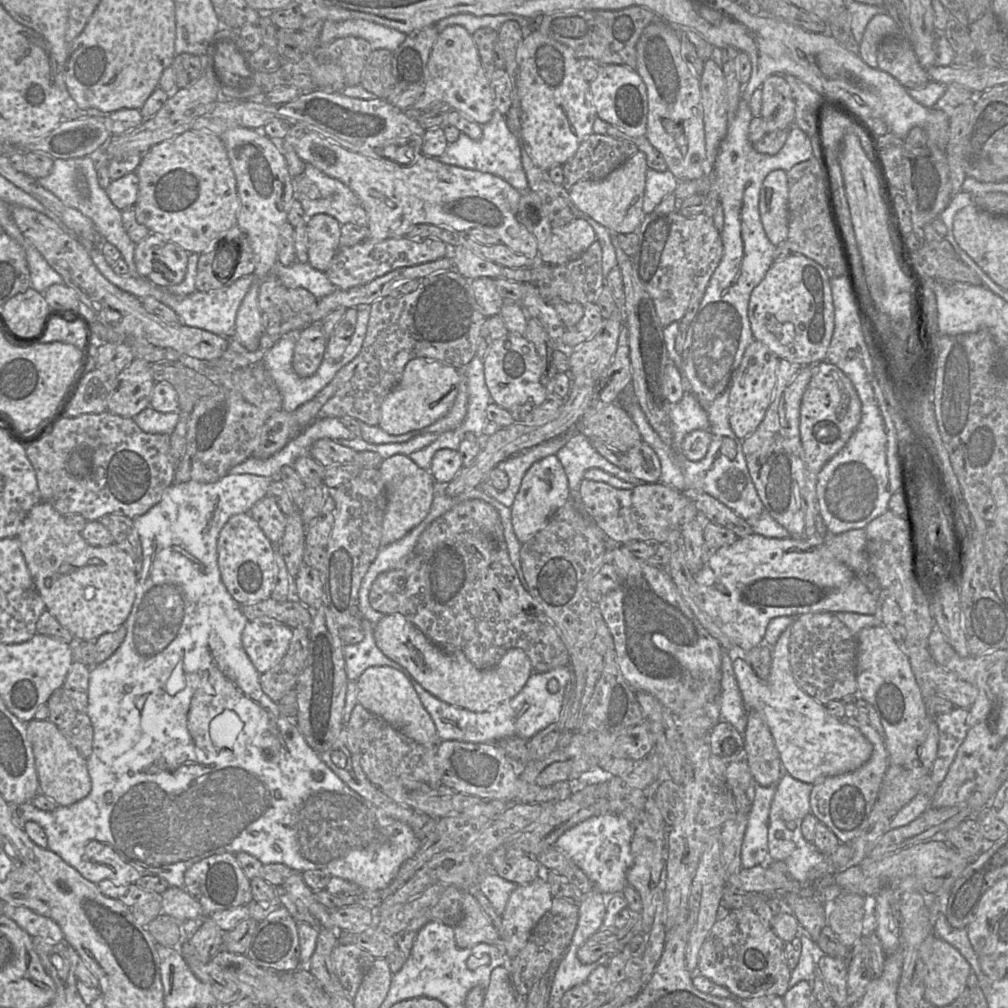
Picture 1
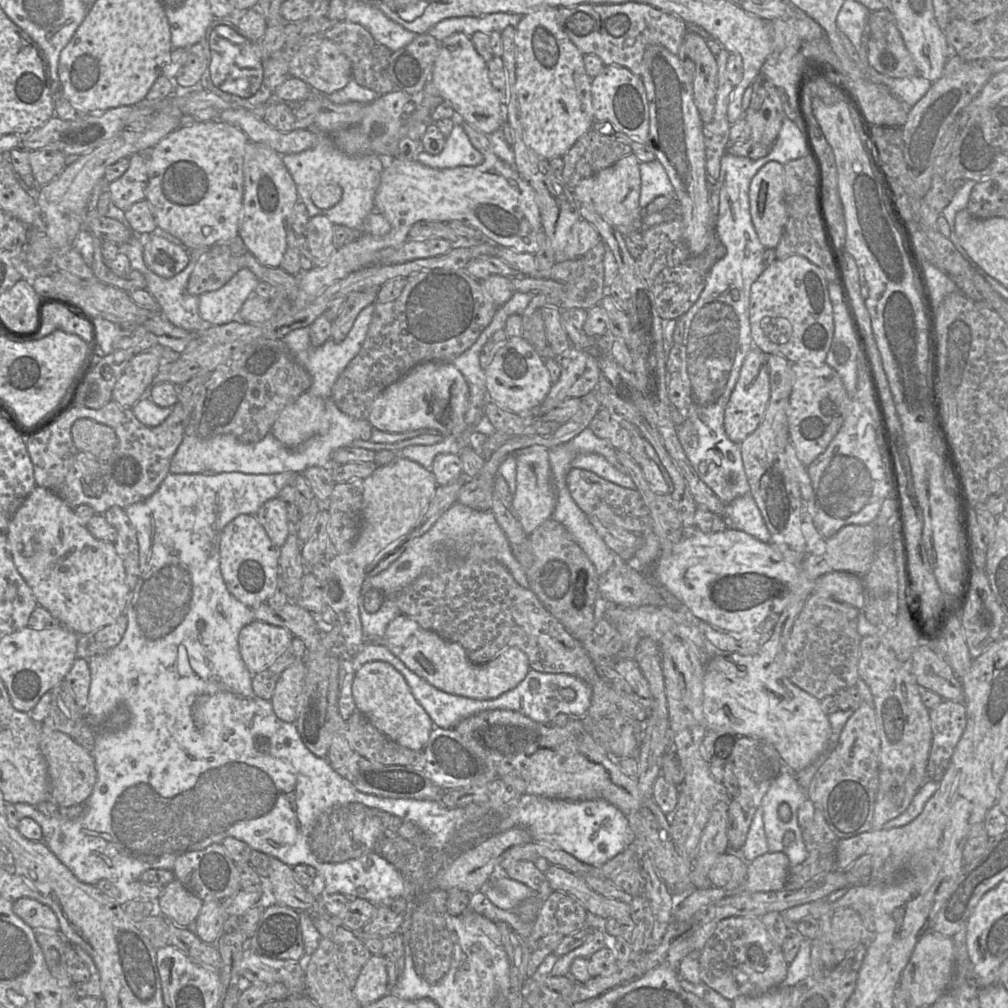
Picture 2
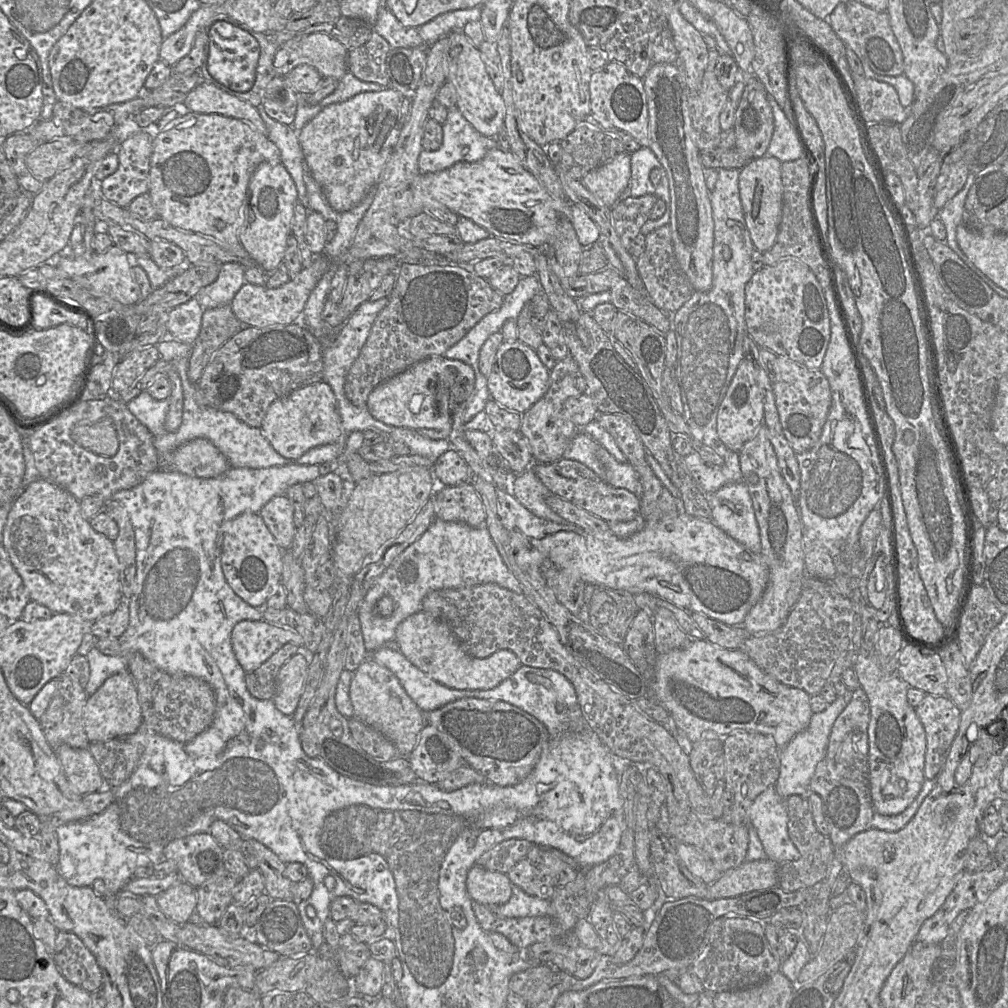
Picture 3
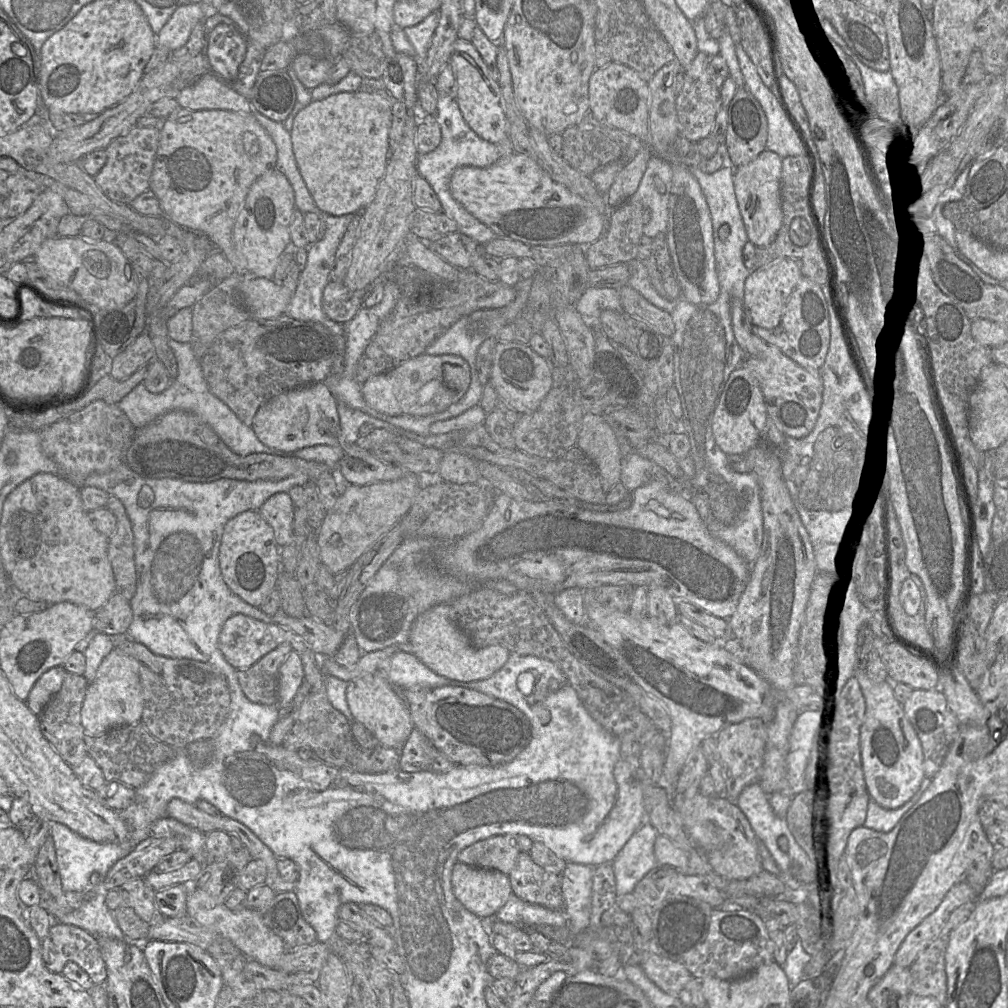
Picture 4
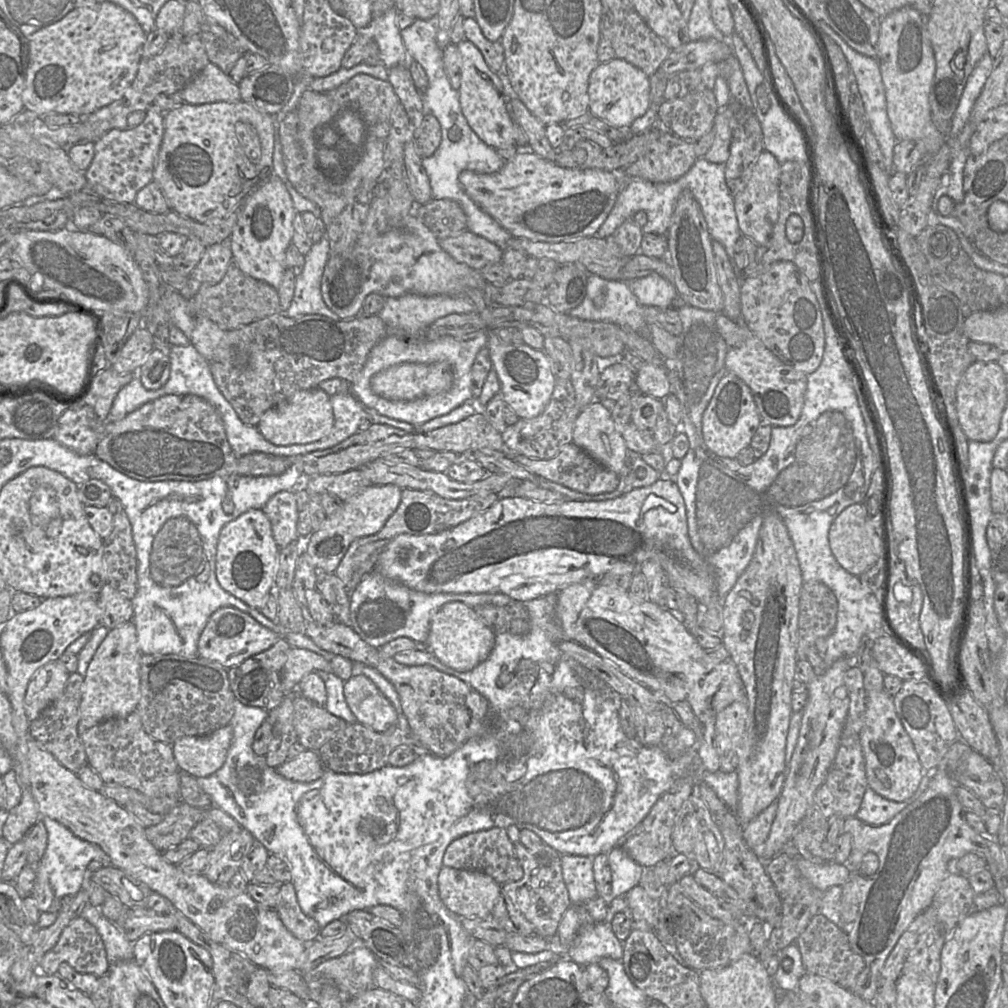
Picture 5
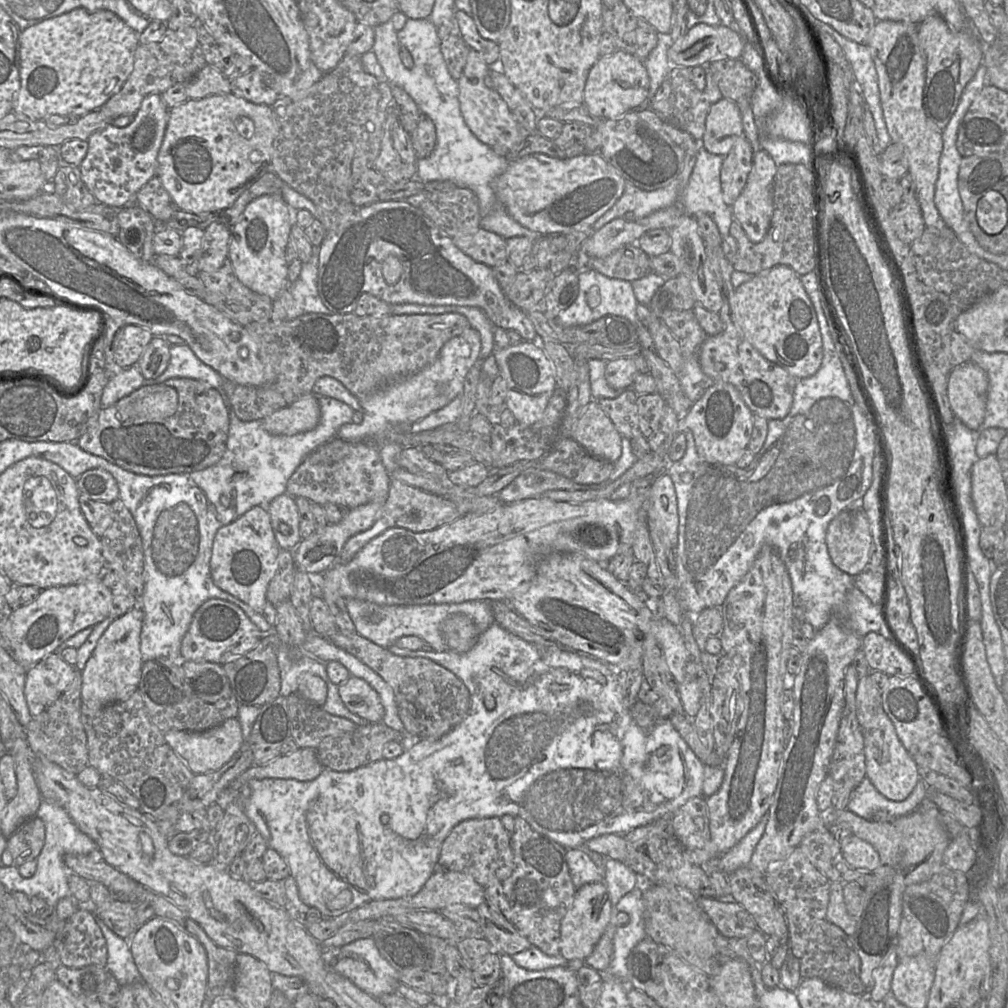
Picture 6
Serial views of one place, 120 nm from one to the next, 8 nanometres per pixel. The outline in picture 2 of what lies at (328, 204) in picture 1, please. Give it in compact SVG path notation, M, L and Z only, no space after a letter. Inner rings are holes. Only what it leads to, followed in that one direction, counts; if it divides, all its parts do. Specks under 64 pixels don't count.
M319 134L316 144L310 149L282 155L283 162L296 185L299 199L305 204L310 217L324 215L333 224L360 230L366 217L374 210L374 198L383 170L382 160L374 153L348 156L335 147L329 135ZM328 184L336 184L342 189L341 200L331 208L318 208L311 199L312 193L316 187Z

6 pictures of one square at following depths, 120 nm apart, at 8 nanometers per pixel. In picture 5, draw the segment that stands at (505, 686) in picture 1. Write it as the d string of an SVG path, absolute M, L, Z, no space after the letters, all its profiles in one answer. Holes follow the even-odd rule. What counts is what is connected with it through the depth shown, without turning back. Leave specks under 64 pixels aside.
M450 602L434 614L426 645L444 665L459 672L467 672L487 659L494 647L495 635L474 608L462 602Z

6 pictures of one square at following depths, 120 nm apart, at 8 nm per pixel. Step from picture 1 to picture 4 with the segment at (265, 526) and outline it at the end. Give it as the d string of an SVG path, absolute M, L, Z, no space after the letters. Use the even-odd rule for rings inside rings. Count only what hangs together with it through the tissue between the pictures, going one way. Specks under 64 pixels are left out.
M288 492L272 495L260 507L261 516L274 531L279 548L291 543L294 533L294 504Z

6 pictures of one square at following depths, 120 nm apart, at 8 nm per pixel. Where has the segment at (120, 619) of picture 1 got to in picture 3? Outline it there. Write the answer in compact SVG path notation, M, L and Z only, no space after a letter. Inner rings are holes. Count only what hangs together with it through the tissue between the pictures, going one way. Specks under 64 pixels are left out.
M40 477L25 486L21 493L13 501L4 526L2 545L6 549L14 568L21 576L23 583L28 590L30 599L48 607L53 613L68 613L90 624L100 617L112 613L118 604L124 599L119 580L119 563L113 542L105 535L92 528L89 520L86 519L81 512L80 501L78 499L62 487L46 479Z

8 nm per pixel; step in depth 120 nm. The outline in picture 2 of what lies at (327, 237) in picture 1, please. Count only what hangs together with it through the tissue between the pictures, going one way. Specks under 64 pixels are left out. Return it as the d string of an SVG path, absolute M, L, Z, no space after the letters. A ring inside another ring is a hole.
M324 215L310 217L304 236L314 266L325 266L336 248L333 245L333 223Z

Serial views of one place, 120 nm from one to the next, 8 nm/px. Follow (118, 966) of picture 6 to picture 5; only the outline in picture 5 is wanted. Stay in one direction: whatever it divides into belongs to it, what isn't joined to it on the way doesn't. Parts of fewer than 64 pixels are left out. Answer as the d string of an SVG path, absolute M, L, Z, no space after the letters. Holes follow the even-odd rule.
M89 904L80 916L96 928L103 941L110 966L120 961L134 960L133 943L135 942L128 941L116 926L103 916L99 908Z

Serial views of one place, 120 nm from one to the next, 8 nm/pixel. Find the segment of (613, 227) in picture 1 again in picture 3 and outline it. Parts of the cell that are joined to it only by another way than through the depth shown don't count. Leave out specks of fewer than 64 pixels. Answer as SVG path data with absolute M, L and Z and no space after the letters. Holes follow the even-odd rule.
M624 152L587 173L581 182L600 202L612 208L627 191L630 180L631 154Z

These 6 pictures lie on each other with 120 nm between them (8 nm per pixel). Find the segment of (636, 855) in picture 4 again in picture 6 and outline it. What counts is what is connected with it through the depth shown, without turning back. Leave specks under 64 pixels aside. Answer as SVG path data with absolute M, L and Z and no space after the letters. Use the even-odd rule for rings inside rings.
M606 857L604 883L611 901L611 917L617 916L616 905L627 893L640 885L641 878L623 861Z

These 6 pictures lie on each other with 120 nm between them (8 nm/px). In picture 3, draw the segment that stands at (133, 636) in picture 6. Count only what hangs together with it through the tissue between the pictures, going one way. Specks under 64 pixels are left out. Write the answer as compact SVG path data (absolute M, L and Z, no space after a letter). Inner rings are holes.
M128 670L110 676L94 694L88 696L83 708L83 724L90 743L127 737L141 728L142 712L137 689Z

